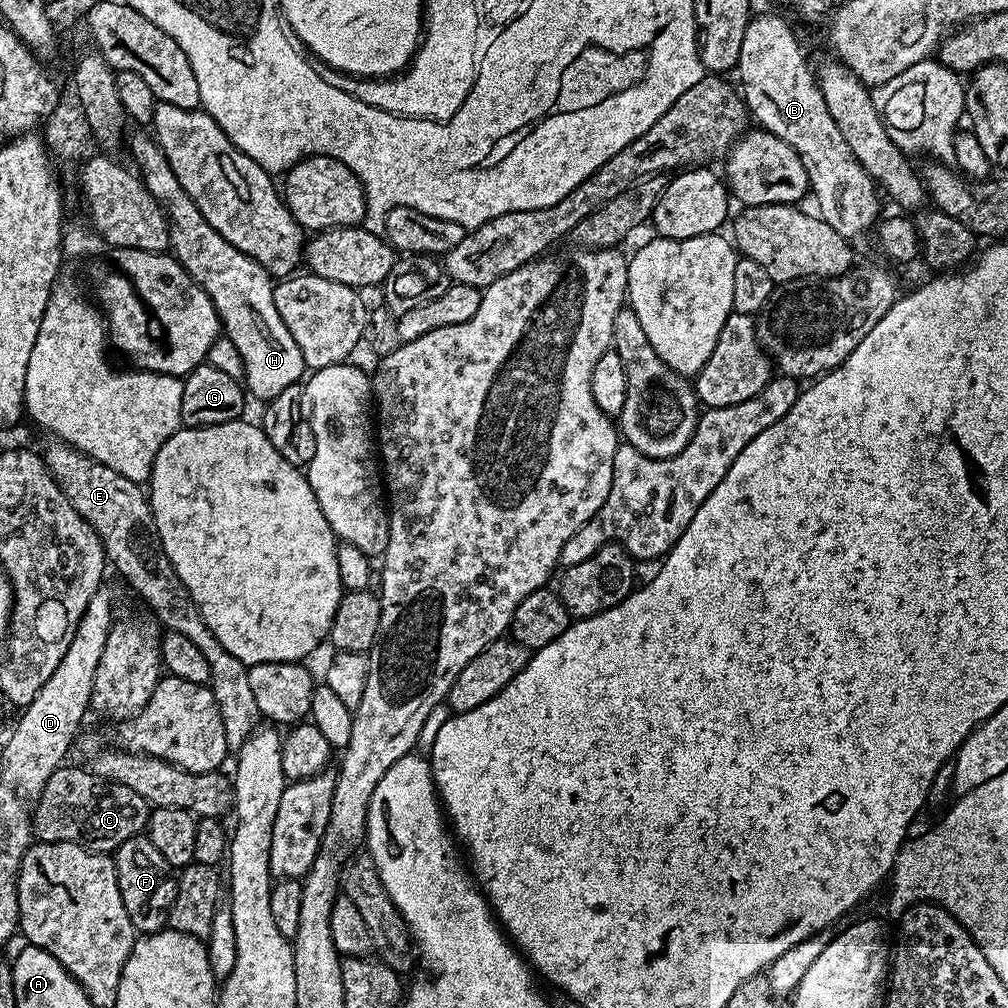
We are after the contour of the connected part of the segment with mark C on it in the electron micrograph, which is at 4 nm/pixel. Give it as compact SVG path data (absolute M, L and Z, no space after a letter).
M61 766L50 774L50 778L44 786L34 804L32 817L32 835L37 841L49 844L50 842L76 842L84 848L91 848L94 852L105 854L115 853L126 838L134 838L141 835L148 826L148 813L150 805L142 798L142 794L134 794L130 786L113 784L110 780L103 780L95 772L84 768L68 768Z

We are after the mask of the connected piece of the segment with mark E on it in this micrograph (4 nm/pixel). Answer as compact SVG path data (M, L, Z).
M52 442L48 449L43 449L42 455L49 474L58 482L61 492L66 494L66 498L78 510L78 514L82 514L82 518L86 518L92 529L98 534L104 547L107 563L111 567L113 564L124 575L125 582L148 603L149 610L153 612L149 613L154 617L157 625L161 629L177 632L190 638L190 642L194 642L194 646L198 647L198 650L205 656L210 667L209 683L215 701L218 703L223 730L226 733L226 742L229 749L238 750L257 731L262 720L258 702L255 701L254 693L251 692L249 665L242 663L240 659L230 654L218 638L214 637L214 630L210 630L210 626L206 626L190 590L186 590L182 578L178 578L170 558L166 558L164 549L160 547L158 526L154 522L149 493L141 485L130 482L130 478L122 478L122 474L118 474L118 470L110 470L110 466L98 462L93 456L87 456L69 444Z

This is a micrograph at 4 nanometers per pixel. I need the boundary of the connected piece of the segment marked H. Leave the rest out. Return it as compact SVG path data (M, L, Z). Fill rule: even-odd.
M151 135L134 137L132 154L136 158L135 167L140 179L168 217L171 251L192 275L193 282L212 299L216 313L220 315L223 335L238 346L238 354L244 363L242 380L247 391L251 395L253 392L260 402L267 402L282 394L286 386L301 383L306 376L302 350L298 350L298 342L290 338L290 330L286 330L286 322L282 322L278 306L274 306L273 277L258 266L258 262L242 254L242 250L230 246L218 230L208 225L198 206L194 206L190 194L178 186L170 162L166 162L164 151Z

